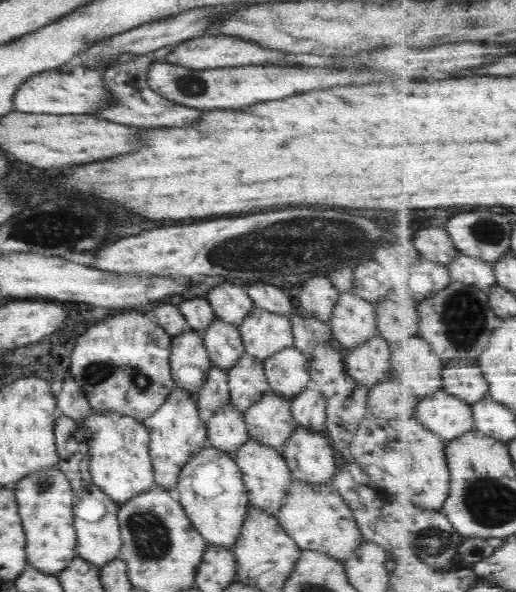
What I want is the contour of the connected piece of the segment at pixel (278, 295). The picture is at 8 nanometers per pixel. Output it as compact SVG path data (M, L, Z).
M269 282L246 284L246 293L257 308L264 308L279 316L289 316L293 311L293 304L281 287Z

